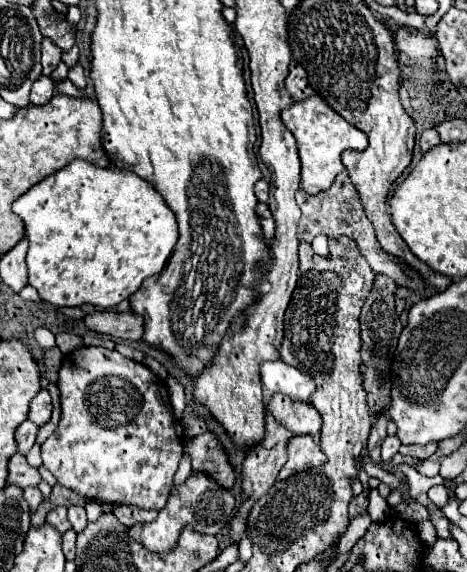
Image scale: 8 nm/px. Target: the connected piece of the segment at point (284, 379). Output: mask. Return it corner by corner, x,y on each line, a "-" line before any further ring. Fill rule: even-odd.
282,359
262,363
260,373
264,389
272,395
282,393
294,401
308,403
312,393
316,391
316,383
312,381
312,377
306,377
304,373
286,365

